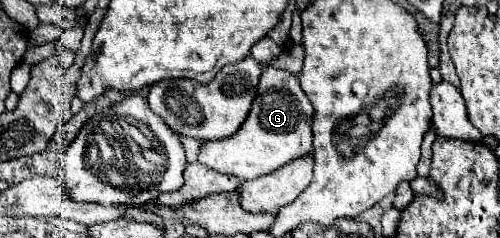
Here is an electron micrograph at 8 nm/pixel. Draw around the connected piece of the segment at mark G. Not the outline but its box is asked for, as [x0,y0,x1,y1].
[199,68,313,180]

